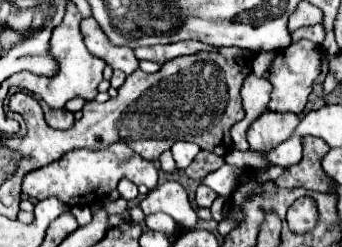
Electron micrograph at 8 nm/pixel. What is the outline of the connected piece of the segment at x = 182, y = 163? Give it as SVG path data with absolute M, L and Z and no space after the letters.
M178 141L178 143L174 143L172 155L174 155L176 167L178 169L186 169L192 163L192 159L196 157L198 151L200 151L200 147L196 143L190 143L190 141Z

